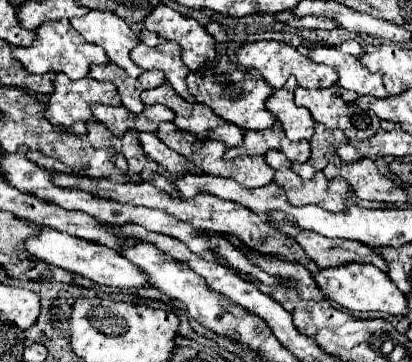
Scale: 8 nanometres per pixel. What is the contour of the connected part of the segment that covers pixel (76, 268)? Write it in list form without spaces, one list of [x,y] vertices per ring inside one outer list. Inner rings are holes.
[[[38,226],[36,234],[24,242],[24,248],[32,258],[42,260],[46,264],[54,264],[58,268],[64,268],[76,274],[82,274],[96,284],[106,284],[114,288],[138,288],[138,286],[148,284],[146,276],[134,264],[130,264],[130,260],[126,260],[112,248],[106,248],[104,244],[90,244],[90,240],[78,240],[74,236],[66,236],[52,228]]]

